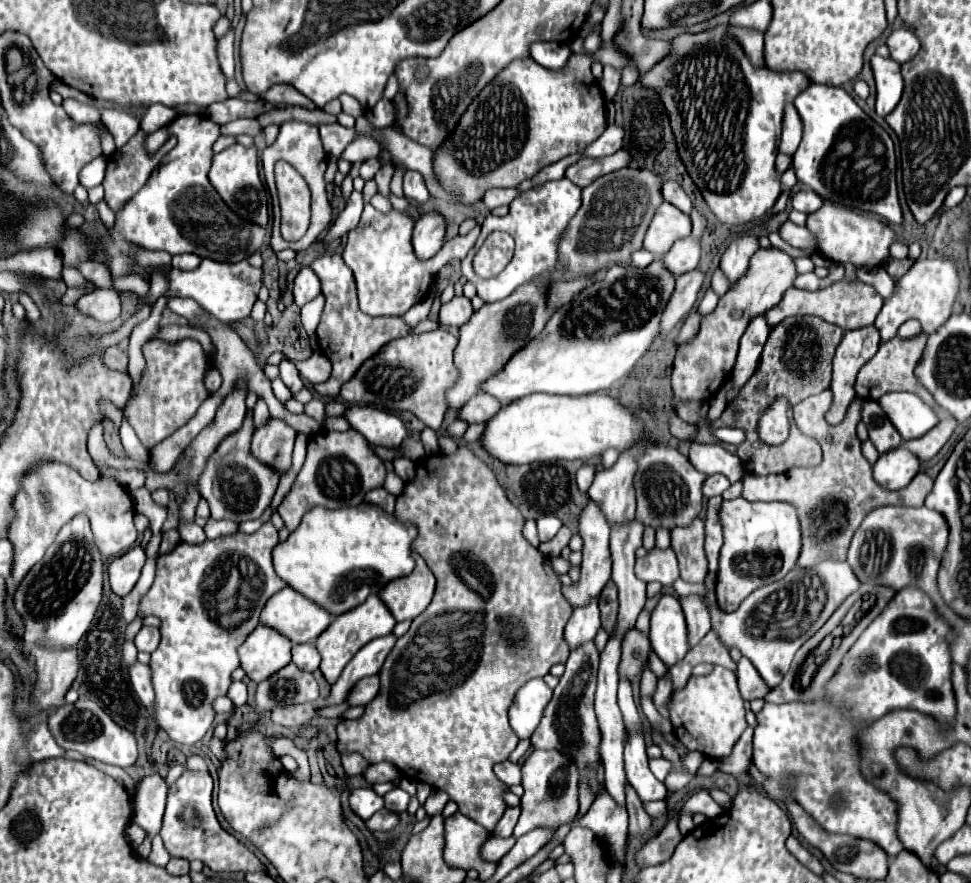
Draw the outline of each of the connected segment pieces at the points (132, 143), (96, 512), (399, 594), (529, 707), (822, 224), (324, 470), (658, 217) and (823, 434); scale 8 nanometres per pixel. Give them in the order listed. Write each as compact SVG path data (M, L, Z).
M142 130L138 131L136 136L133 136L127 144L125 144L120 150L116 150L112 155L108 157L106 168L106 178L102 182L104 190L106 190L106 204L112 208L112 212L118 212L124 208L124 204L136 196L136 192L146 184L146 180L150 178L152 170L160 164L160 160L176 146L176 136L168 138L168 142L156 152L154 155L148 155L144 150L144 140L146 134Z
M46 464L38 468L38 472L30 472L26 480L22 480L22 492L14 498L14 508L18 508L18 516L10 526L8 540L14 544L14 578L8 584L8 592L14 592L14 584L26 576L26 572L42 560L48 546L58 536L60 528L70 522L76 514L86 514L92 524L92 534L98 544L102 556L112 558L124 554L136 542L134 528L134 506L128 492L112 478L100 478L98 482L84 480L72 468L60 464Z
M414 554L416 568L410 576L392 580L382 592L380 598L388 606L388 610L394 614L398 622L402 620L414 620L420 616L434 596L436 578L426 566L426 562Z
M542 678L528 680L516 694L510 708L510 726L518 738L526 740L534 734L542 720L542 710L552 698L552 688Z
M826 202L818 212L808 216L806 226L818 236L818 252L834 262L850 262L854 266L872 264L880 266L888 260L888 248L894 242L892 228L874 214L858 214L844 206Z
M356 430L314 434L308 440L308 454L304 466L296 476L296 482L292 484L290 492L284 496L278 514L282 516L286 528L294 532L302 516L314 506L324 506L334 510L334 508L362 504L366 492L382 486L384 476L386 476L386 468L382 460L370 450L368 442Z
M664 202L656 210L656 214L648 226L648 232L644 238L644 250L652 252L656 258L660 258L672 248L672 244L676 240L680 240L682 236L688 236L688 234L690 234L690 216L678 212L678 208Z
M820 392L810 396L794 406L794 420L802 432L814 436L824 452L822 464L812 468L790 468L784 474L756 476L750 474L744 478L742 498L756 500L784 500L796 504L802 520L802 558L798 558L800 568L810 568L812 564L824 558L844 560L850 540L858 530L860 522L868 512L882 504L894 506L922 506L924 498L932 488L932 478L924 472L914 476L914 480L904 490L886 490L872 478L872 464L864 458L860 450L860 440L856 436L856 427L861 421L863 399L856 397L848 408L846 420L838 426L824 422L824 410L830 408L832 392Z

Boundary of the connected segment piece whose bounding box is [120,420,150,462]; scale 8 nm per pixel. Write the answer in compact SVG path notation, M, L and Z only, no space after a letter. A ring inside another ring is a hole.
M126 420L122 422L120 426L120 440L122 440L122 446L124 446L124 452L128 458L136 460L136 462L148 462L150 456L148 456L148 450L140 444L140 440L136 438L134 430L126 424Z

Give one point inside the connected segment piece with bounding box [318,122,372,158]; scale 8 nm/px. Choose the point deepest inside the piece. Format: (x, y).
(335, 138)

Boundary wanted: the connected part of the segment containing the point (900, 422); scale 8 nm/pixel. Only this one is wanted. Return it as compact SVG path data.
M890 392L878 400L884 412L890 414L892 424L900 432L902 440L914 440L924 436L938 424L938 414L920 396L908 392Z

